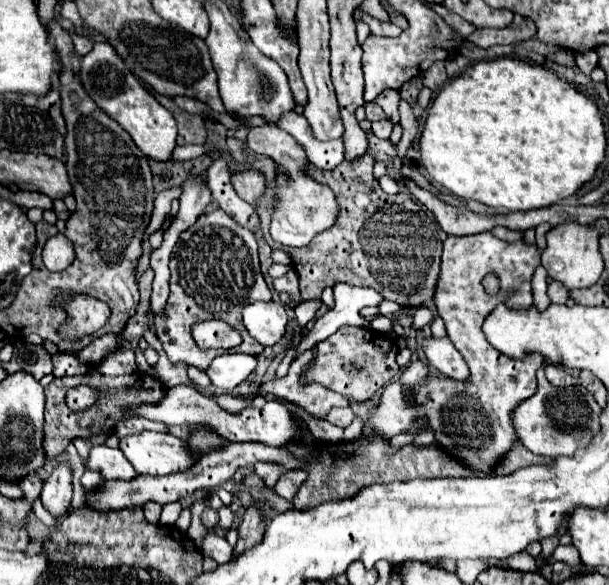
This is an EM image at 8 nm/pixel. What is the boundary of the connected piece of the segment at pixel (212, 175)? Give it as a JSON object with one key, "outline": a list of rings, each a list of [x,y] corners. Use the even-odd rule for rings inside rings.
{"outline":[[[216,158],[216,160],[210,164],[206,176],[208,176],[208,178],[206,178],[206,184],[208,184],[208,188],[210,188],[210,192],[212,192],[214,200],[216,200],[216,204],[218,204],[224,212],[228,212],[238,224],[246,226],[250,214],[252,214],[256,208],[254,208],[252,204],[244,202],[244,200],[236,194],[236,190],[232,188],[226,158]]]}

